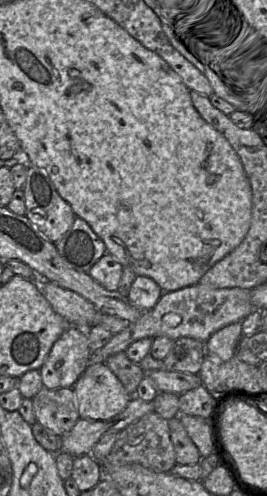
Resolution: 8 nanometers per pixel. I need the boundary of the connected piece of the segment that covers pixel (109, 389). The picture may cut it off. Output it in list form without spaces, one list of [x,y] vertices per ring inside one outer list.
[[[89,363],[73,385],[81,418],[108,420],[121,413],[131,396],[106,363]]]

